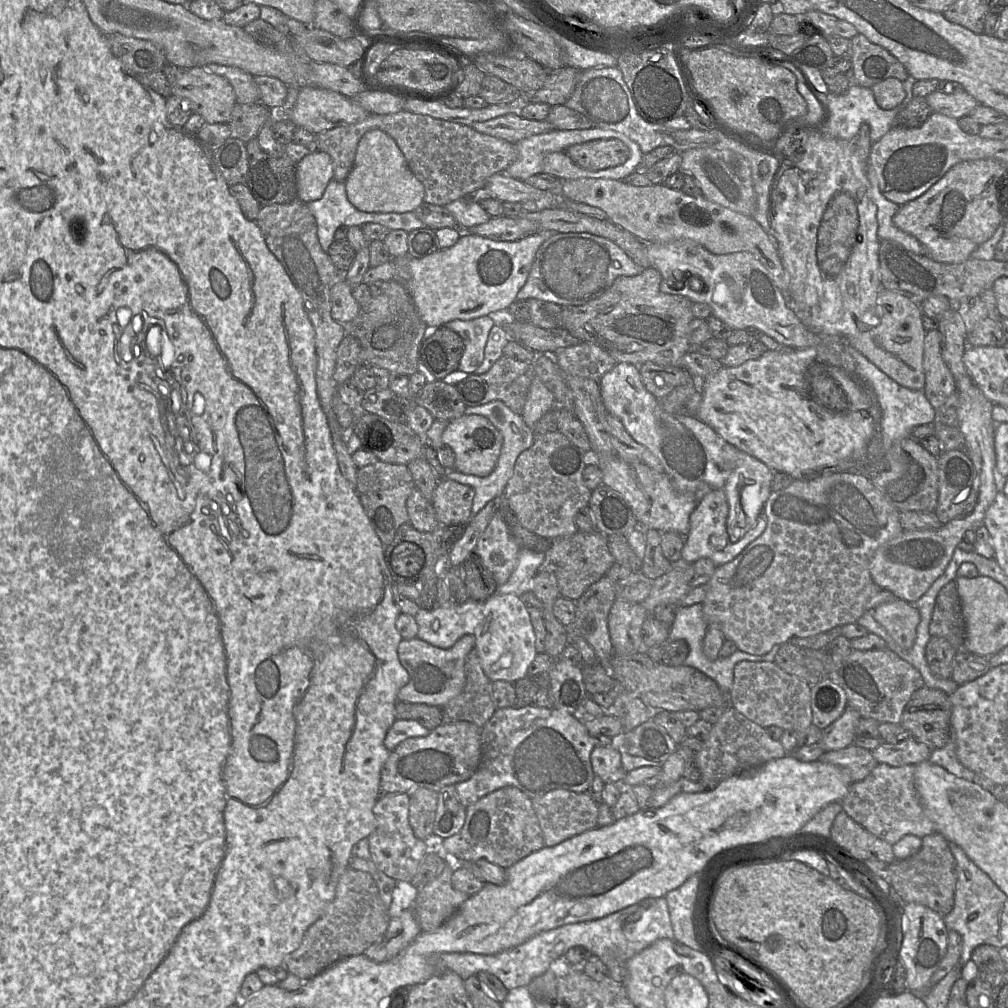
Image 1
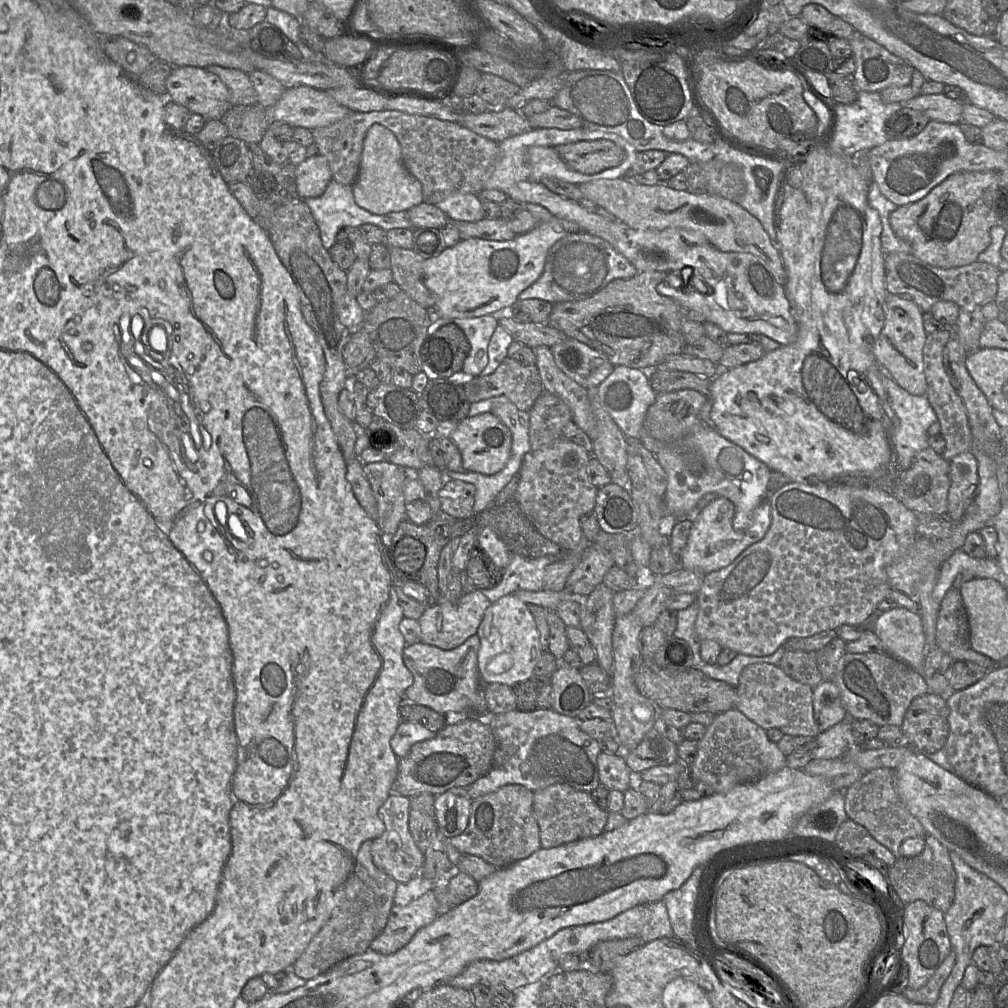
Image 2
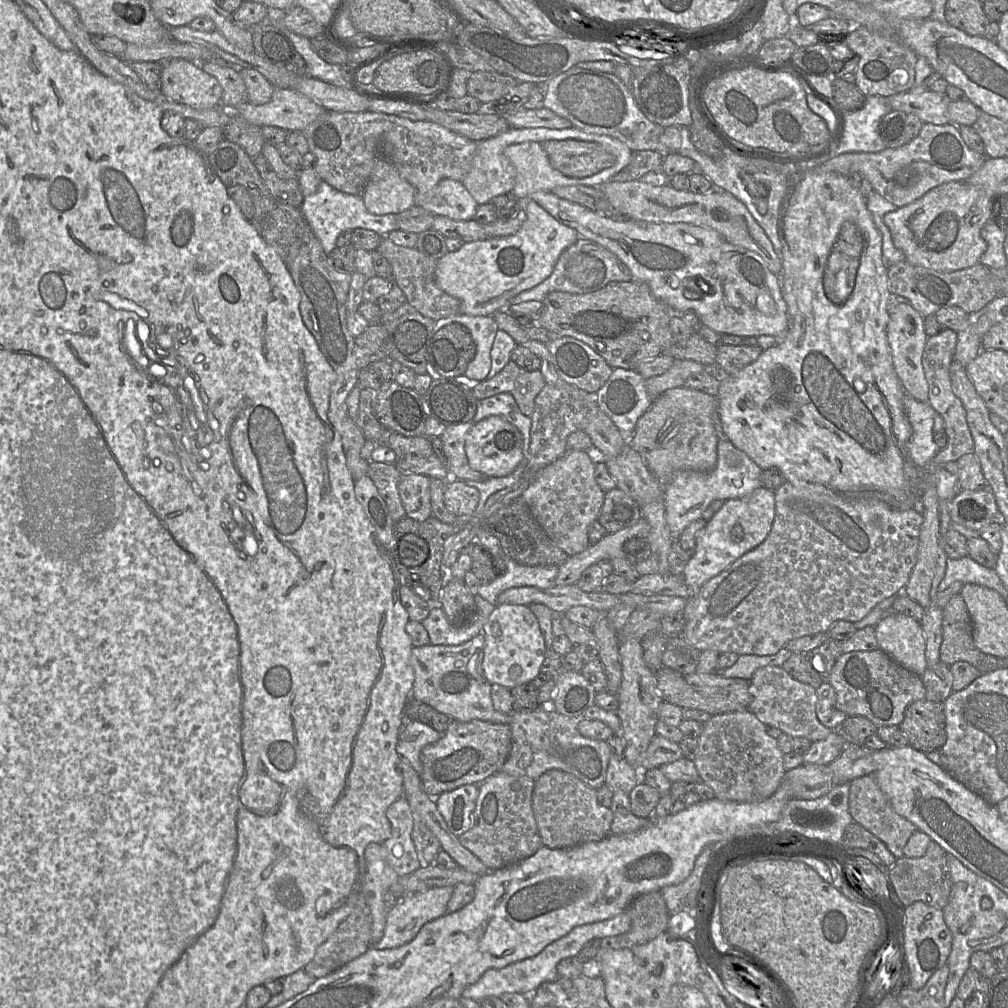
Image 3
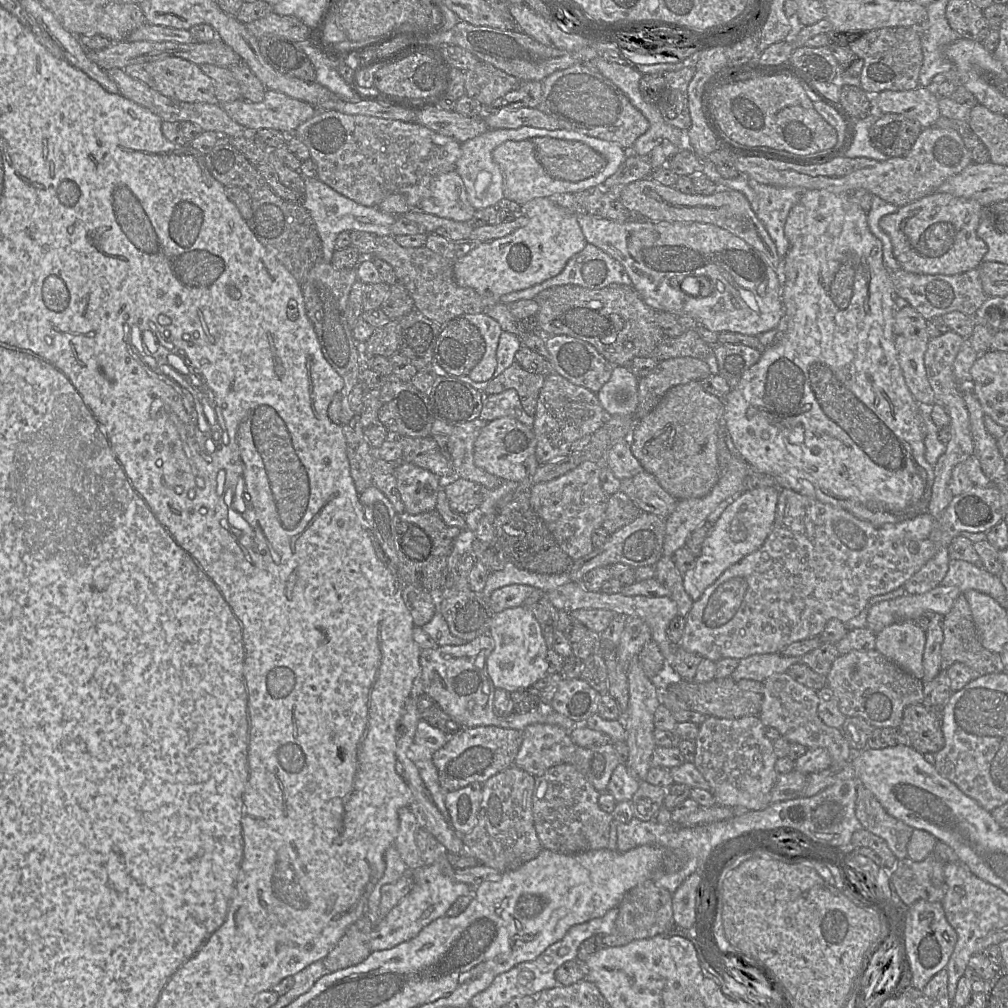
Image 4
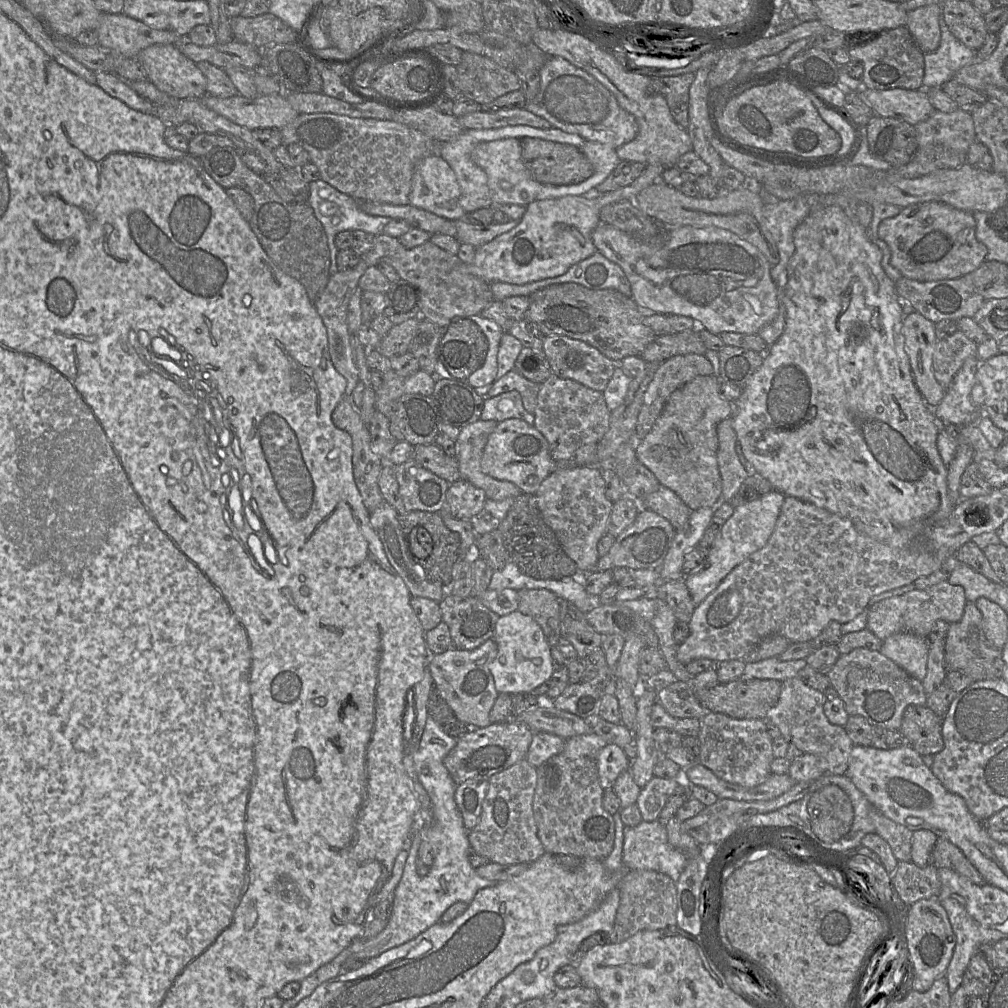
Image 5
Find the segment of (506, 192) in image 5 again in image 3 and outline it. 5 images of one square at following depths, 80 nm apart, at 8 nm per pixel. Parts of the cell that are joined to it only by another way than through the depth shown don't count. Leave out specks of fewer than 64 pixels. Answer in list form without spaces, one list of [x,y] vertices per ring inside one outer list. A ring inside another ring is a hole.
[[[538,142],[509,145],[504,149],[504,155],[516,170],[515,185],[510,195],[517,200],[536,191],[551,192],[556,187],[581,184],[585,179],[567,177],[554,169]]]

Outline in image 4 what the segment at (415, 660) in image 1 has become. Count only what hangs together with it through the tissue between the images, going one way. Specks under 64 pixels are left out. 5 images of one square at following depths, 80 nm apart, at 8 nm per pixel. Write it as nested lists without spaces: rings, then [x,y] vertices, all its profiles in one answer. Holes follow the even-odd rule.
[[[485,634],[459,646],[444,645],[436,649],[423,649],[420,654],[423,693],[435,700],[446,714],[464,728],[495,726],[523,731],[532,724],[550,724],[571,732],[577,723],[550,708],[542,707],[526,713],[513,712],[506,717],[496,715],[493,706],[496,688],[486,669],[486,661],[493,648],[492,637]]]

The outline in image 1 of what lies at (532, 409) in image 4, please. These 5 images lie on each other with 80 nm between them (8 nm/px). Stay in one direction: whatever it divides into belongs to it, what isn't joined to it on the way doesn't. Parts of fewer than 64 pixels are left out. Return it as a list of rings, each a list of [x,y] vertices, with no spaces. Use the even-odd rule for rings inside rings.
[[[503,355],[491,369],[484,374],[470,374],[456,384],[456,388],[467,407],[474,407],[500,400],[513,412],[520,414],[523,411],[530,385],[536,377],[534,362],[518,361]]]

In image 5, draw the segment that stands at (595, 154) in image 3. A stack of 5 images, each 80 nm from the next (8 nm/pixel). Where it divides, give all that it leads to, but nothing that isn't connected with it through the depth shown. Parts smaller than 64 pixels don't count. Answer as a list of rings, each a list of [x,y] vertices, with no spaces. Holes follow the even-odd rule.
[[[520,138],[522,159],[531,177],[546,185],[577,185],[590,178],[594,167],[577,147],[540,138]]]

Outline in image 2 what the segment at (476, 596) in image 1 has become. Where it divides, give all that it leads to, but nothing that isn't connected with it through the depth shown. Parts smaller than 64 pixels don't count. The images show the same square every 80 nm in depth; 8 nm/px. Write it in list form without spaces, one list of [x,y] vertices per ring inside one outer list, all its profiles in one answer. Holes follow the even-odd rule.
[[[477,547],[470,553],[465,569],[476,590],[479,591],[498,585],[502,579],[503,571],[492,562],[484,551]]]

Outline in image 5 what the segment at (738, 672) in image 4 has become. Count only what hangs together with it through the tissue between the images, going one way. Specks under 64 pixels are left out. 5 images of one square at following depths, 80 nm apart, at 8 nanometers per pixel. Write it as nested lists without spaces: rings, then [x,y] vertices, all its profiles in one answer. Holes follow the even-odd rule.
[[[778,657],[764,659],[758,662],[745,664],[741,678],[777,680],[783,682],[787,679],[797,677],[798,672],[807,665],[805,659],[782,661]]]

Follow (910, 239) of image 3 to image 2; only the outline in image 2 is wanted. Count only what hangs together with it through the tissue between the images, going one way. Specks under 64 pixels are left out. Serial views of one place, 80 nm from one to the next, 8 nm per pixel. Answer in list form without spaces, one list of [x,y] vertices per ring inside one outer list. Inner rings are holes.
[[[958,172],[933,188],[923,199],[898,207],[889,216],[890,226],[897,237],[912,246],[912,255],[924,263],[943,269],[966,266],[978,261],[978,256],[991,243],[990,230],[998,223],[996,200],[999,192],[998,172]]]

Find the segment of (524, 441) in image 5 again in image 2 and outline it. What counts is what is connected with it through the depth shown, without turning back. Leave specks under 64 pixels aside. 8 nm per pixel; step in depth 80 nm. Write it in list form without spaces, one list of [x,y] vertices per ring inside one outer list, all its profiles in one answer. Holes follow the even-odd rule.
[[[491,413],[468,416],[461,420],[452,433],[452,441],[461,452],[465,471],[493,475],[506,466],[511,456],[511,431],[498,417]]]

